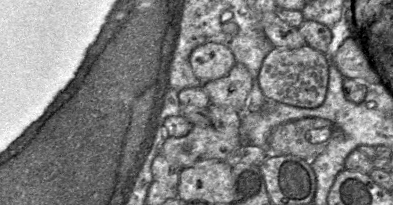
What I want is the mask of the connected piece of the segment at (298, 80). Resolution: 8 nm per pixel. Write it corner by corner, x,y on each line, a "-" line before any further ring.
306,44
298,49
274,47
262,62
259,85
268,101
316,108
326,97
330,63
331,60
325,53

